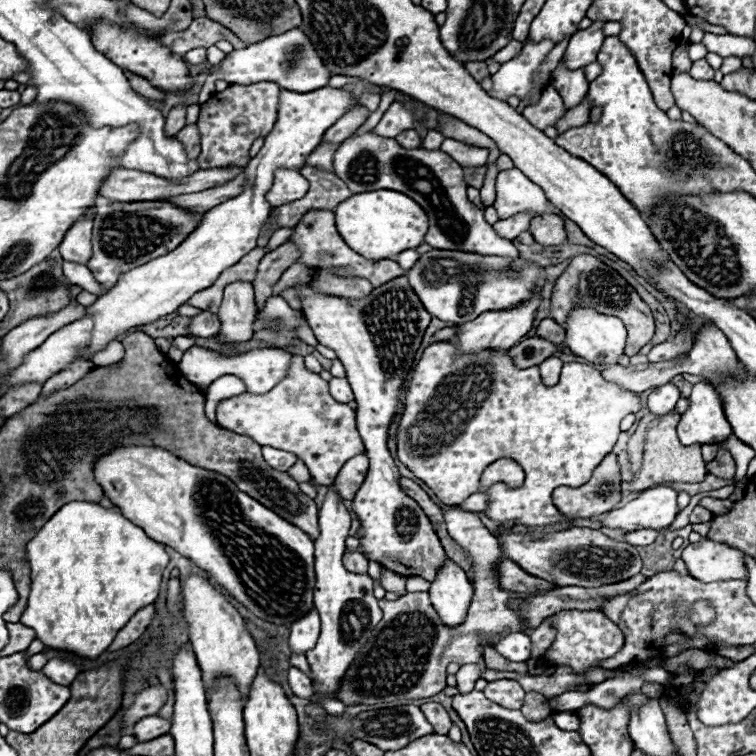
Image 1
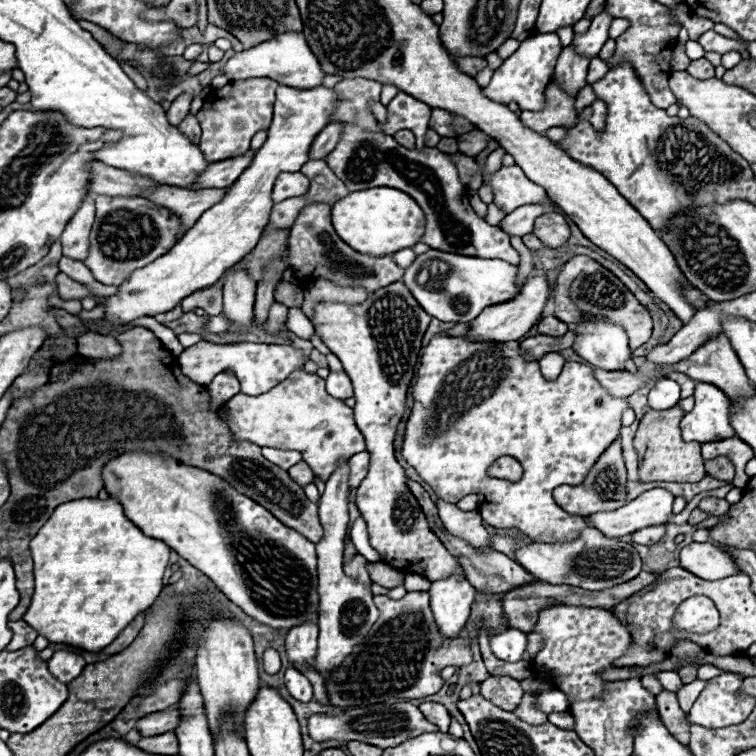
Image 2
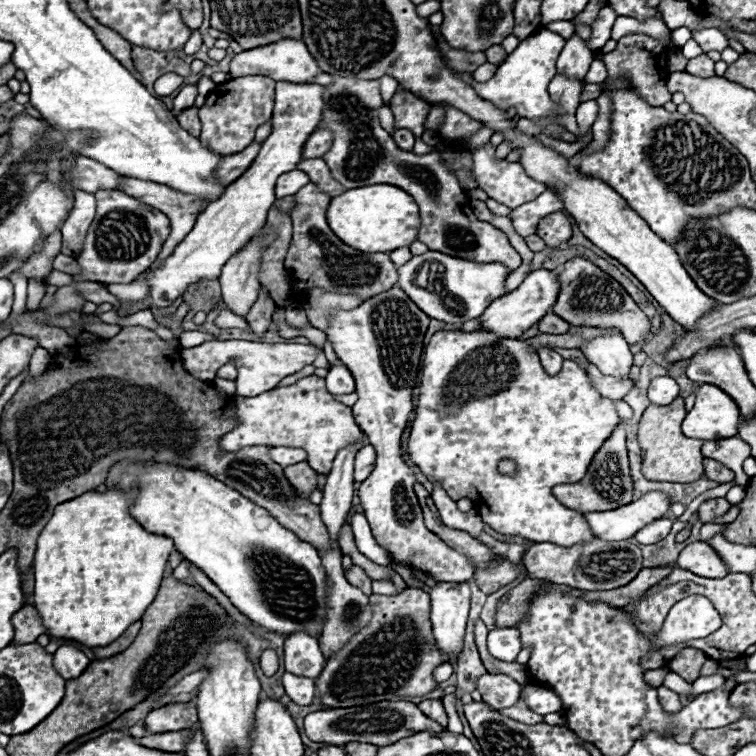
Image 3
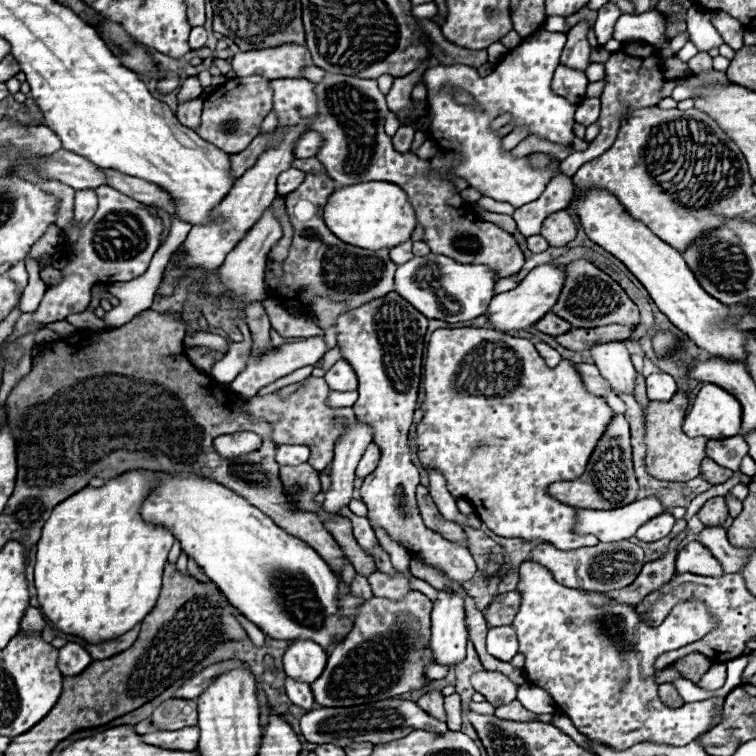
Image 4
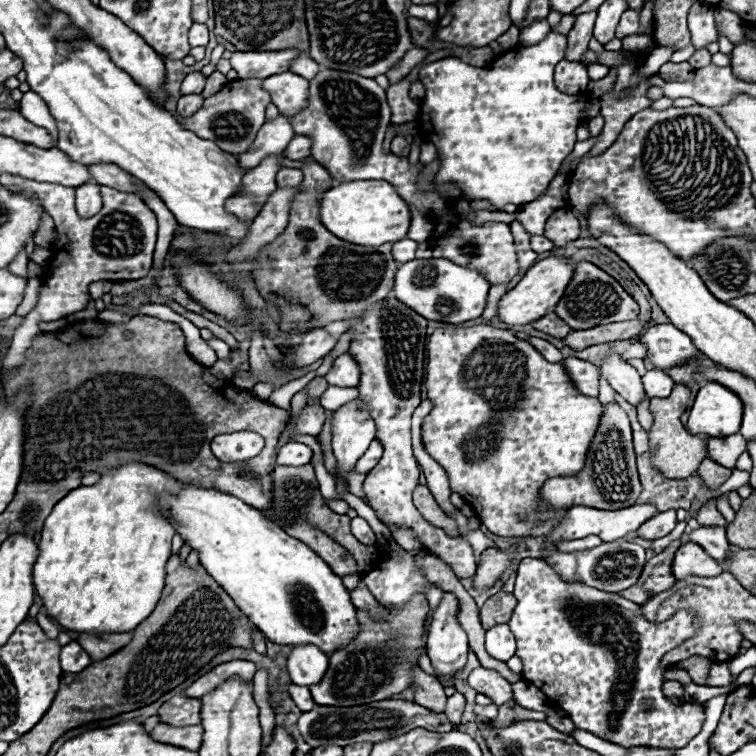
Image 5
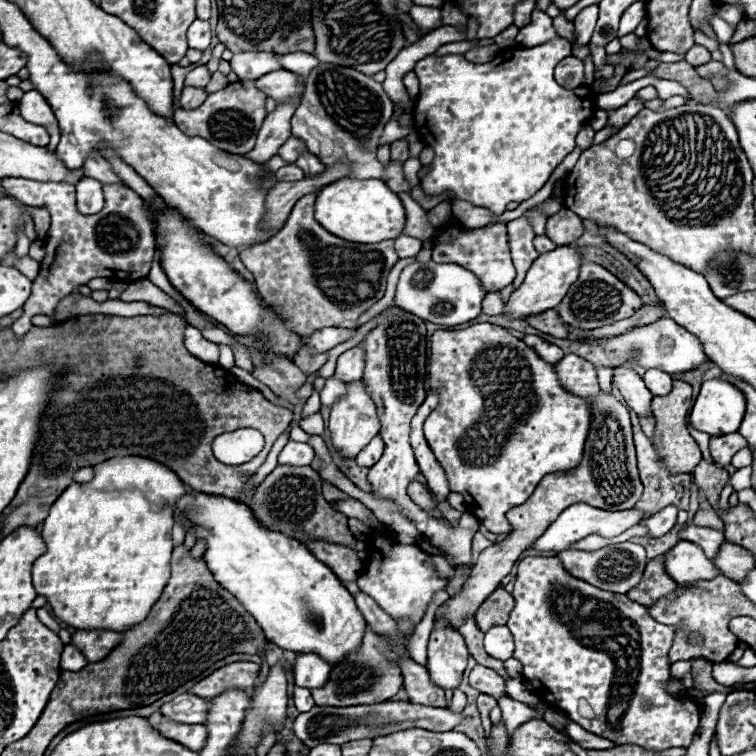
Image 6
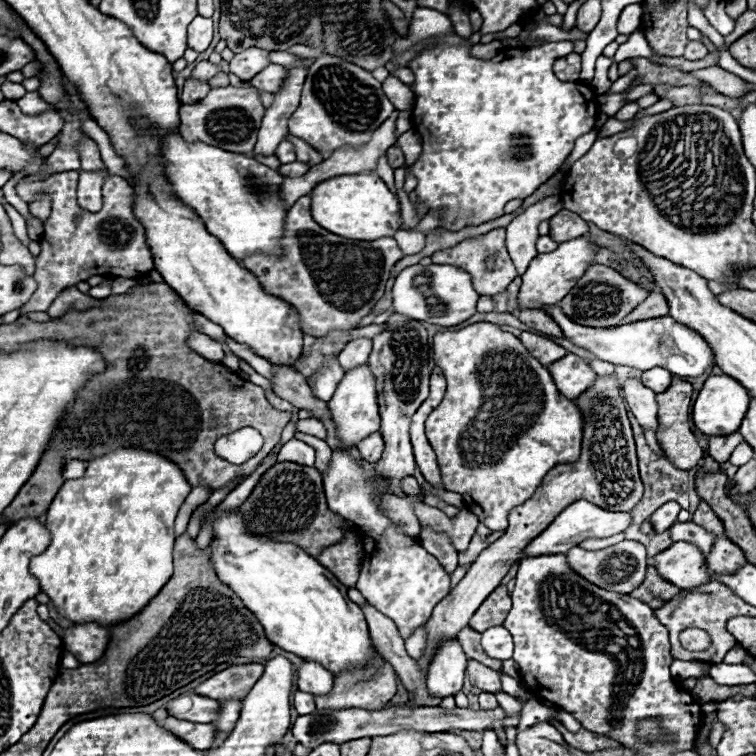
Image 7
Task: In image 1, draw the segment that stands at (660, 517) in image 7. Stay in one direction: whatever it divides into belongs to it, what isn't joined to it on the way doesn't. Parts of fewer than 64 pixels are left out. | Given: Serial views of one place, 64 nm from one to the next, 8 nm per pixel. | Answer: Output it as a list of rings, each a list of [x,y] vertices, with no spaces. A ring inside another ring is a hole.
[[[646,528],[646,530],[636,530],[636,532],[626,532],[624,536],[626,536],[626,542],[632,546],[650,546],[658,538],[658,534],[660,532]]]

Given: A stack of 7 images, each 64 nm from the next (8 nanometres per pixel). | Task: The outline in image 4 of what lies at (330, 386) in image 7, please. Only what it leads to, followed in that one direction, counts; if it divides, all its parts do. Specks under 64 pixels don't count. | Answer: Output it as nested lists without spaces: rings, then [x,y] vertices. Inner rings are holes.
[[[330,390],[328,394],[328,406],[330,408],[344,408],[344,406],[352,406],[358,398],[358,392],[336,392],[336,390]]]

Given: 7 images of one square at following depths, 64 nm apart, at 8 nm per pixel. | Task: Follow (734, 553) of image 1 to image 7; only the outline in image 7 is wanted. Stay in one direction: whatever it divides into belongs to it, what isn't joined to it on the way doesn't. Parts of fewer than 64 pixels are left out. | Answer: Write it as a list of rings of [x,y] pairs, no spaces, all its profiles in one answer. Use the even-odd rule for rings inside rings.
[[[674,542],[670,548],[662,550],[660,554],[654,556],[654,566],[658,570],[660,576],[664,576],[666,580],[672,580],[672,584],[676,584],[678,588],[696,588],[696,584],[706,584],[710,582],[710,572],[708,566],[704,562],[704,554],[690,542]]]

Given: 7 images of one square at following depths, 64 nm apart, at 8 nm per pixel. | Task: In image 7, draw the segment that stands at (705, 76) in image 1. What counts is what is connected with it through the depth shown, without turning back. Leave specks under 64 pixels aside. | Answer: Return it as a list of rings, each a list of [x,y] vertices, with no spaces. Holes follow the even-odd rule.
[[[688,42],[686,48],[684,48],[684,58],[686,60],[698,60],[698,58],[704,58],[708,54],[706,46],[702,42]]]

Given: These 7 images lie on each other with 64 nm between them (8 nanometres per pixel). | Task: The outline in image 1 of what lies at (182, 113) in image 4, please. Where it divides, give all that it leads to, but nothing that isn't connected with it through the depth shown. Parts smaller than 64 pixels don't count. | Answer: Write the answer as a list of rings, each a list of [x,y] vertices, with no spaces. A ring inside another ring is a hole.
[[[186,124],[176,136],[186,146],[190,158],[196,158],[200,154],[200,132],[198,132],[196,124]]]

